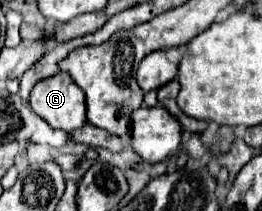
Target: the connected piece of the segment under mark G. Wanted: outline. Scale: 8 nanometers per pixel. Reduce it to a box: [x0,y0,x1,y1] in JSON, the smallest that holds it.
[30,72,86,132]

